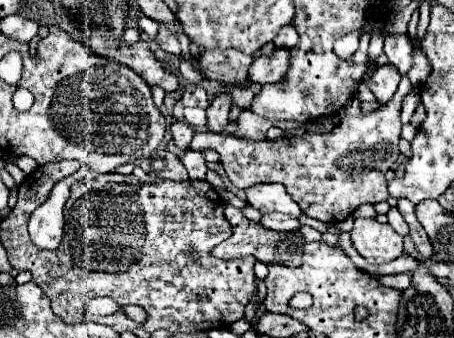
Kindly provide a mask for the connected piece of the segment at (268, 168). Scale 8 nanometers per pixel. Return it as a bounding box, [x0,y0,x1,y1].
[188,77,412,223]

